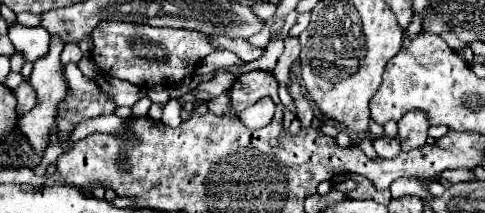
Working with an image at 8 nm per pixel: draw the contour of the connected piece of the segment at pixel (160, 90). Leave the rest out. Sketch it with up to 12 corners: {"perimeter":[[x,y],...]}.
{"perimeter":[[162,85],[148,89],[154,103],[166,105],[170,93]]}

